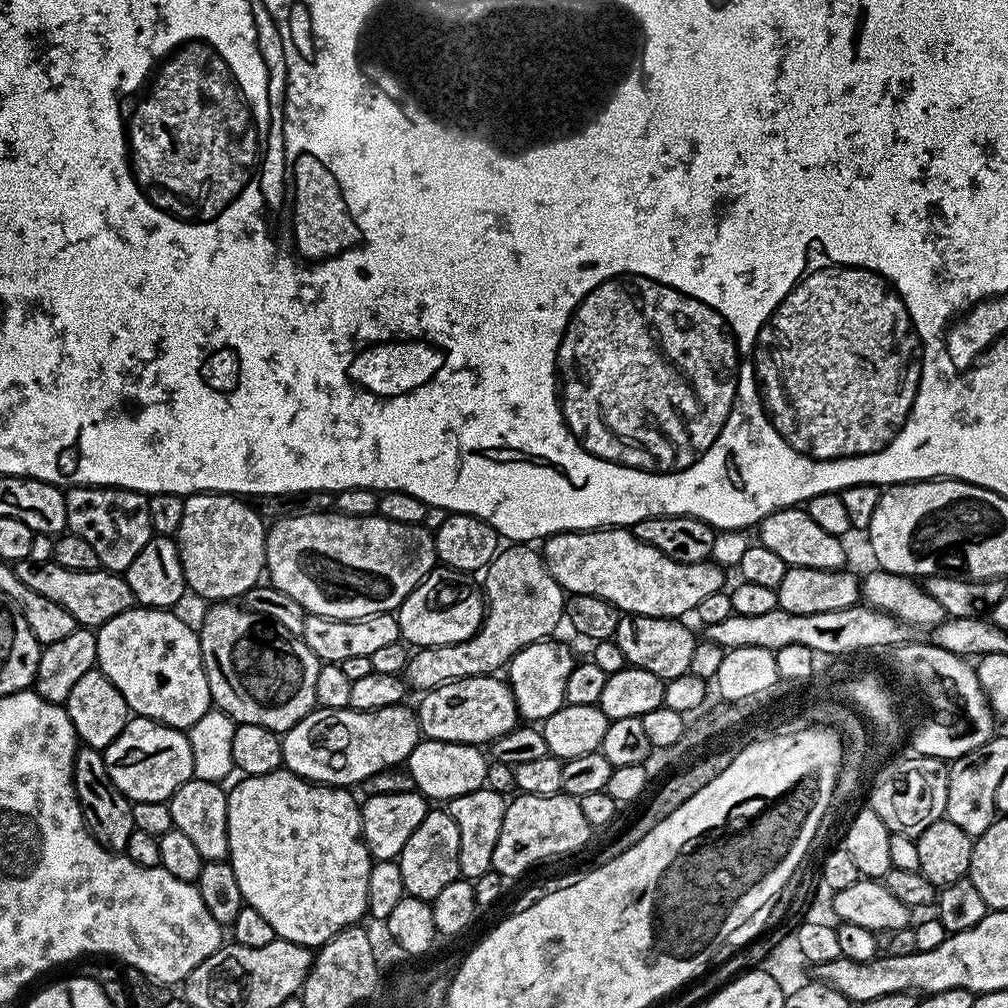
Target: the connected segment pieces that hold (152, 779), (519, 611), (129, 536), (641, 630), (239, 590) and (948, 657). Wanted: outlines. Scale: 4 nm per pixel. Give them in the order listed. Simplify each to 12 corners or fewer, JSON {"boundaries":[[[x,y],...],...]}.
{"boundaries":[[[149,716],[103,749],[133,802],[167,802],[193,779],[190,742]],[[524,542],[483,573],[488,613],[457,644],[421,648],[402,676],[423,694],[507,669],[549,639],[566,593]],[[77,484],[67,531],[127,573],[153,538],[148,496]],[[624,614],[614,639],[631,667],[689,675],[698,636],[683,619]],[[227,492],[187,497],[174,537],[187,591],[244,597],[266,521]],[[897,644],[893,670],[928,703],[911,751],[951,762],[992,739],[965,657]]]}

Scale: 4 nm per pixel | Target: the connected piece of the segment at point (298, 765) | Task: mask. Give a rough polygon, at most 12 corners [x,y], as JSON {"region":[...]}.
{"region":[[399,703],[317,707],[283,733],[283,767],[348,788],[422,739]]}

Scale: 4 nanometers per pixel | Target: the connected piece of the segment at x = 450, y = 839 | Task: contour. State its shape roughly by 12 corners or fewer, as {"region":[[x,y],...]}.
{"region":[[430,810],[398,863],[407,895],[431,901],[461,879],[458,826]]}

